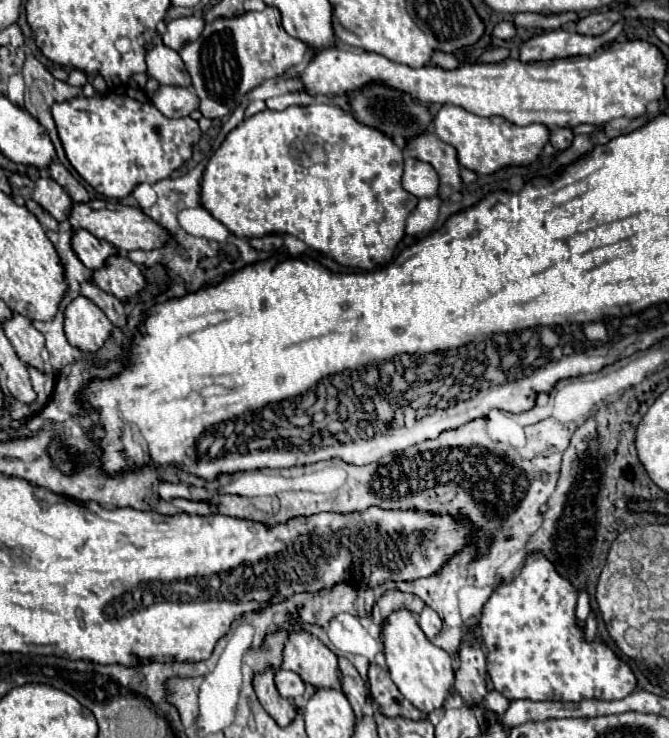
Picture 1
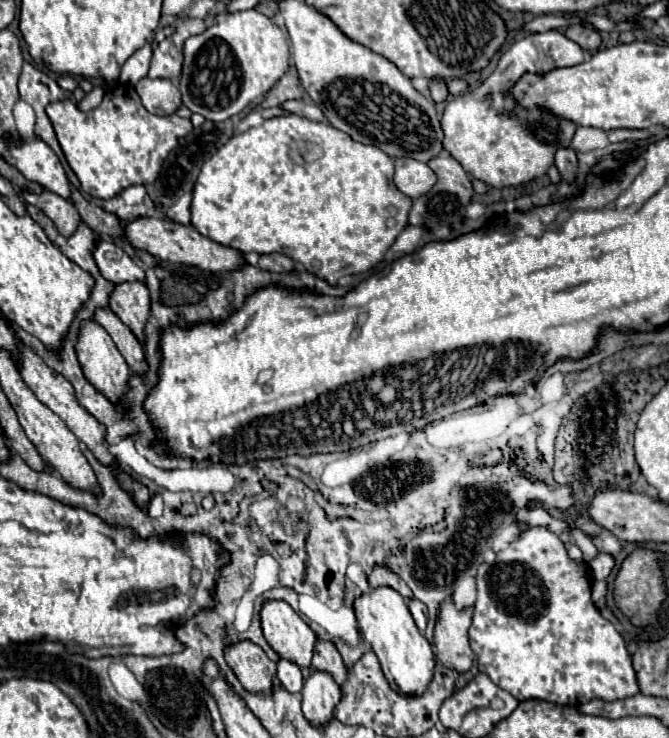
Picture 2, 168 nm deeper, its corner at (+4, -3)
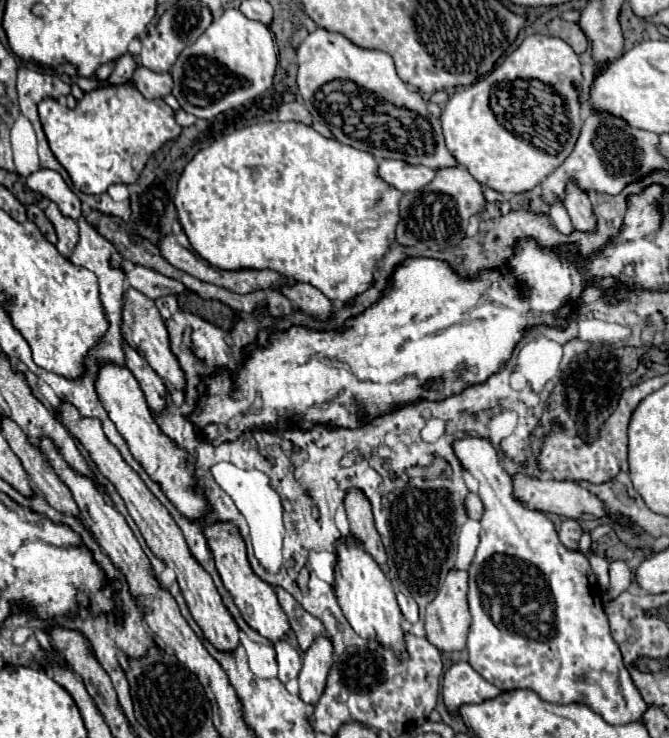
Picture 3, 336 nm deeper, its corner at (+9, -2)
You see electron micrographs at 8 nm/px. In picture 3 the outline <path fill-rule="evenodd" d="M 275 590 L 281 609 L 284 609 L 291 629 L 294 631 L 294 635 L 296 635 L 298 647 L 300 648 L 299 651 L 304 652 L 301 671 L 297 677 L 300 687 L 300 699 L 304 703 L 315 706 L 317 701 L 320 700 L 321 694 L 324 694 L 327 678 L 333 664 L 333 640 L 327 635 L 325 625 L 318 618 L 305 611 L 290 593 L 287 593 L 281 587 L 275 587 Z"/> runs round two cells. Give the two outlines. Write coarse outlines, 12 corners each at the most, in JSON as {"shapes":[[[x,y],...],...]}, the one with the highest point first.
{"shapes":[[[275,590],[299,651],[316,638],[329,638],[325,625],[305,611],[290,593]],[[316,638],[303,655],[300,699],[317,705],[333,664],[333,640]]]}

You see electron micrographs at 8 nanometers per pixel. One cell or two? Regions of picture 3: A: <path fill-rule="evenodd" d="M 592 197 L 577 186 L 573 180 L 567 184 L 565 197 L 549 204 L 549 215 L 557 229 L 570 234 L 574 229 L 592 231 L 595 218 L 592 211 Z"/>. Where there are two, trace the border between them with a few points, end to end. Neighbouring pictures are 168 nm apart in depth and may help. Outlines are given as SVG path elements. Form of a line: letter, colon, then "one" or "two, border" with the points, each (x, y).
A: two, border (562, 199), (571, 224), (575, 228)

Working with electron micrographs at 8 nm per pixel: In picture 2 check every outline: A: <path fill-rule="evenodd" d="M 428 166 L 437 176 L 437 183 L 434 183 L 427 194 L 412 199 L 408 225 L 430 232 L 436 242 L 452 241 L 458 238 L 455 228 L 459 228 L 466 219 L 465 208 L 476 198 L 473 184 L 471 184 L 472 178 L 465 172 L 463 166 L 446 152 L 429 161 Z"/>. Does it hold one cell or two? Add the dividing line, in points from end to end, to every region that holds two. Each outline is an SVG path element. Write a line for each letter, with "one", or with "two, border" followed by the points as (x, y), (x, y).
A: one

